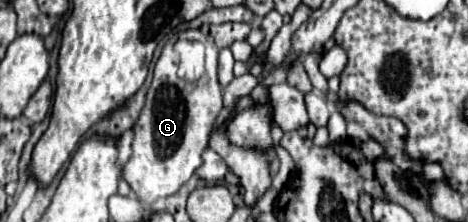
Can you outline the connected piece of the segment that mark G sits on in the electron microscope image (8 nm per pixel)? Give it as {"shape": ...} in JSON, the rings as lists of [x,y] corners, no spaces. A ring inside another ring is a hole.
{"shape":[[[199,29],[177,33],[167,41],[161,57],[157,59],[145,105],[137,123],[133,125],[133,155],[123,169],[123,179],[145,205],[151,205],[159,197],[177,193],[179,187],[189,181],[189,177],[201,165],[201,153],[209,143],[209,135],[221,109],[223,91],[217,81],[217,49]],[[177,39],[199,39],[207,45],[207,73],[197,83],[187,85],[185,81],[177,81],[177,55],[173,49]]]}

